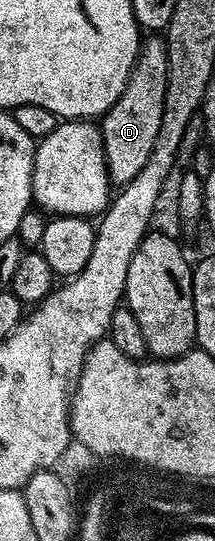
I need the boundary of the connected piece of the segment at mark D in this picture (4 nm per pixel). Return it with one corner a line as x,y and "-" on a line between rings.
161,37
145,39
129,85
108,113
101,115
102,143
106,149
106,167
110,181
127,184
140,172
152,156
162,119
166,117
166,96
170,84
170,57

